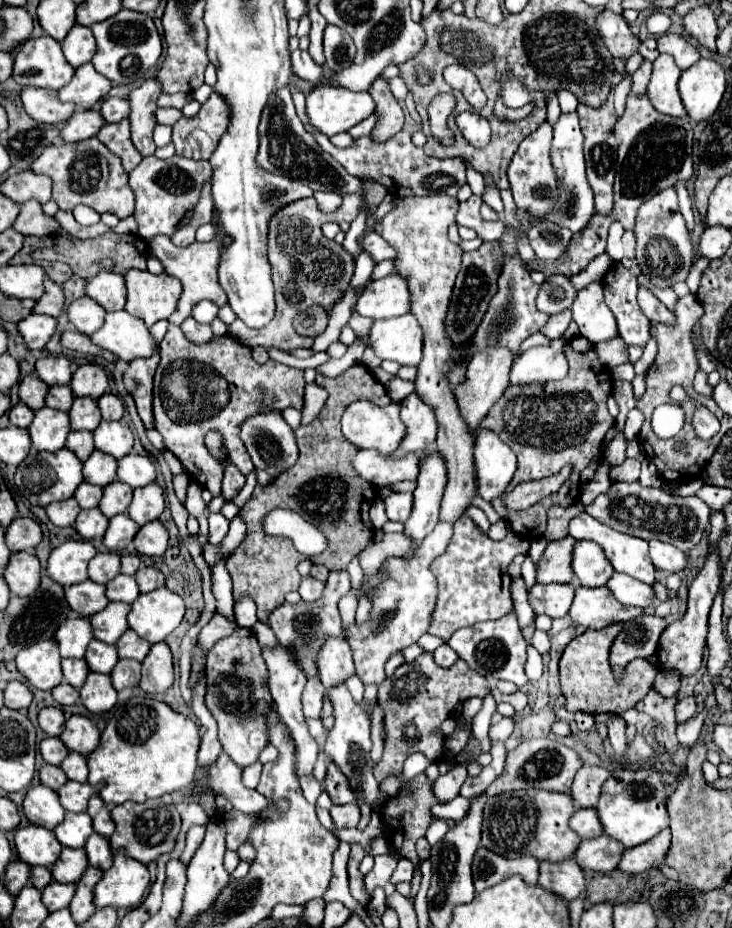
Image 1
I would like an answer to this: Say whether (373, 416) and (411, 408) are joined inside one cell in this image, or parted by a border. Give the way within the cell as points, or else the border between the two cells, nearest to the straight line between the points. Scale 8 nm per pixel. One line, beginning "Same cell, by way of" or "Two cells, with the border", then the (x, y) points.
Two cells, with the border (392, 454), (396, 449), (398, 449), (399, 444), (402, 443), (403, 436), (406, 436), (406, 426), (403, 424), (402, 418), (400, 417), (400, 404)

